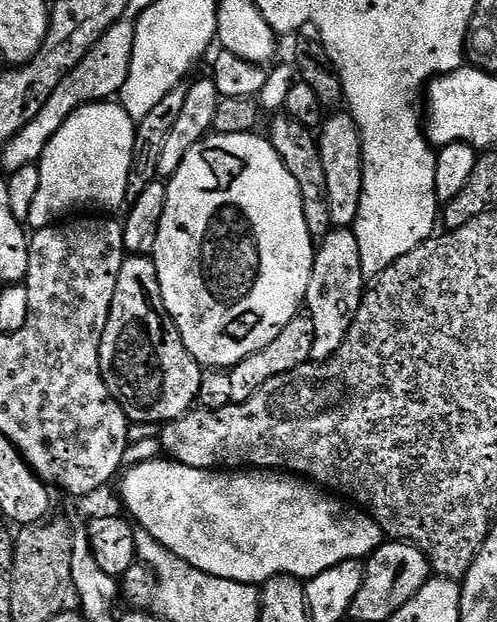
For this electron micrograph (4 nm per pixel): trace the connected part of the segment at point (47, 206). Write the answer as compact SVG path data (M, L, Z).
M115 100L81 105L50 139L38 162L38 195L30 203L29 230L44 229L67 218L75 209L108 211L126 202L137 122Z

